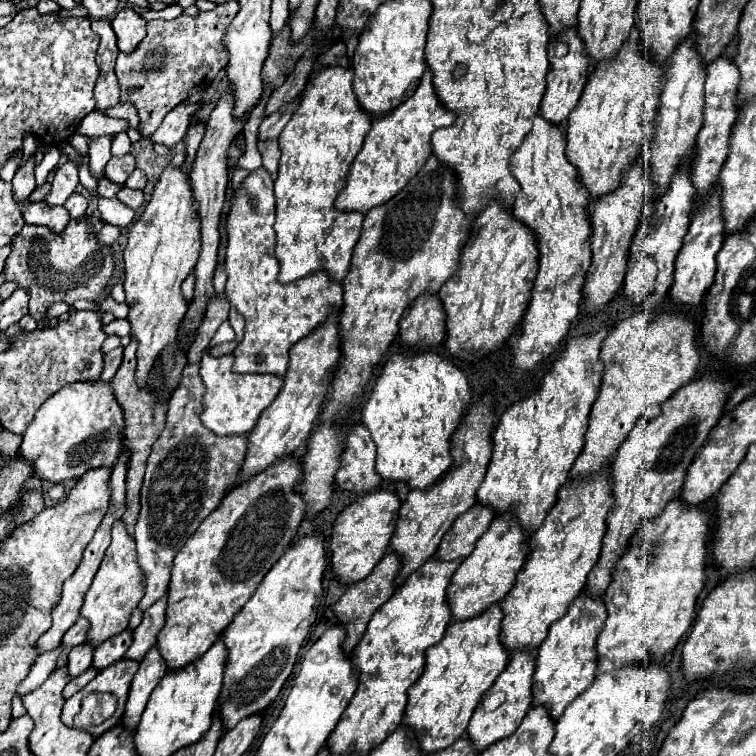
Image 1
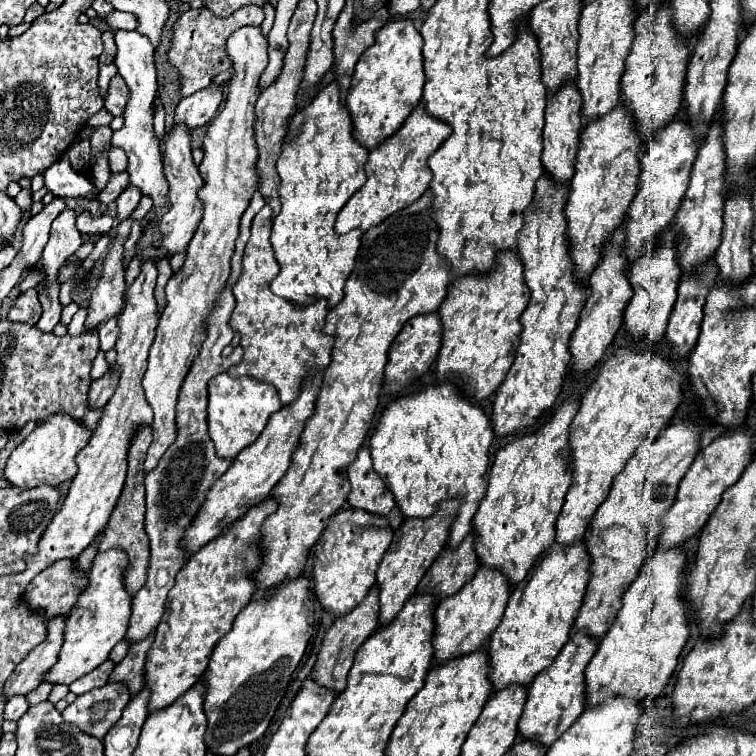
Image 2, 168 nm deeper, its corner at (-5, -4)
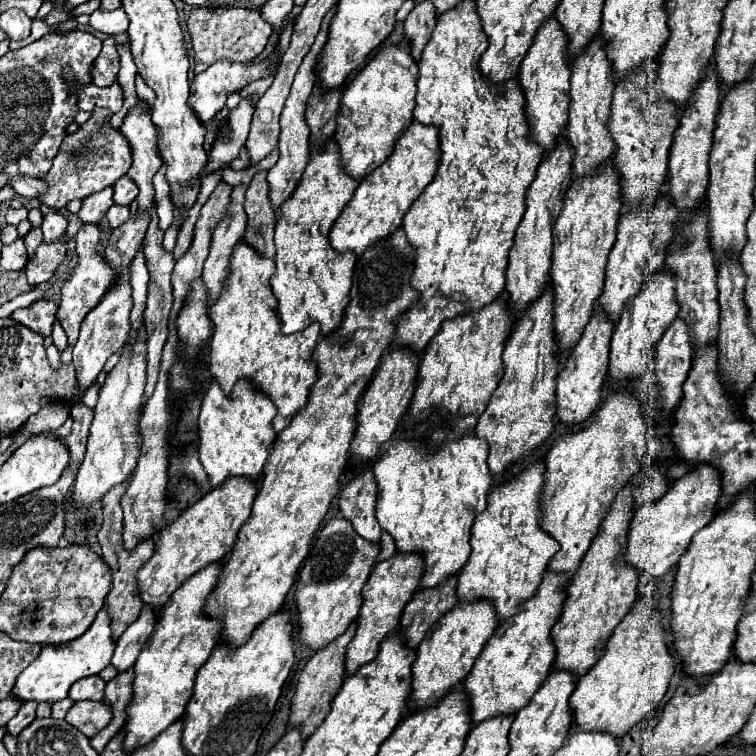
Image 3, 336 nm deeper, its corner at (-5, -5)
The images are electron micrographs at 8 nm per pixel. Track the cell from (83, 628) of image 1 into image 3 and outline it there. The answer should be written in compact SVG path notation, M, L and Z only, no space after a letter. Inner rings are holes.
M35 700L25 702L25 704L19 708L19 712L15 714L15 718L7 722L7 732L11 732L11 734L17 736L25 726L29 726L29 724L35 720L37 704L39 704L39 702L35 702Z

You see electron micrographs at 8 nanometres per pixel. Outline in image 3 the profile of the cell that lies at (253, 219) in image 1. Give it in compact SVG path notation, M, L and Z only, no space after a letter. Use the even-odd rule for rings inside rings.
M241 240L233 250L229 284L223 290L217 304L211 308L209 318L213 322L213 340L209 370L213 378L221 384L225 392L233 388L239 378L249 378L273 398L277 406L277 416L273 428L279 432L289 426L291 418L305 408L309 402L309 392L319 378L317 362L311 358L319 342L321 328L313 322L309 328L297 334L283 334L277 314L277 298L271 292L269 278L275 274L275 260L261 256L251 244Z

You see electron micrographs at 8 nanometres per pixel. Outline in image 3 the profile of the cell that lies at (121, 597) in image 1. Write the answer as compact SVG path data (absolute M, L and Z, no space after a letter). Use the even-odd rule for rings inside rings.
M103 606L99 610L97 618L93 620L93 624L89 626L89 630L83 636L79 636L77 640L71 640L69 644L43 646L37 660L33 660L33 664L29 664L19 674L15 688L13 688L13 694L17 698L21 698L23 702L27 702L27 700L37 700L37 702L63 700L75 680L79 680L83 676L99 674L111 662L113 650L115 650L115 640L111 634L111 620L109 620L107 606Z

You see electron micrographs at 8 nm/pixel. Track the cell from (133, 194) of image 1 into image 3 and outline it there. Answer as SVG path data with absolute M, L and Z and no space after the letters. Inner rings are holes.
M123 176L123 178L119 178L115 184L113 184L113 190L115 190L115 194L113 194L113 200L117 202L117 204L125 204L125 206L129 206L135 198L137 198L137 186L127 178L127 176Z

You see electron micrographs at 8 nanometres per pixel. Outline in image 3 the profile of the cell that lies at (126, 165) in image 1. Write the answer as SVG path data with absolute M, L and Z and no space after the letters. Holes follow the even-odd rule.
M109 186L109 188L103 188L101 192L89 194L83 200L83 206L79 210L79 218L83 222L99 222L111 206L113 206L113 188Z

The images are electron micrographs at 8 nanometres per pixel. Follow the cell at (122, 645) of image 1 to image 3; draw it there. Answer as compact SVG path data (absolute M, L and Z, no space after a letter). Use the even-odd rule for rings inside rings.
M85 676L77 680L77 684L73 684L73 688L69 690L69 698L73 702L103 700L103 688L105 688L105 682L99 676Z

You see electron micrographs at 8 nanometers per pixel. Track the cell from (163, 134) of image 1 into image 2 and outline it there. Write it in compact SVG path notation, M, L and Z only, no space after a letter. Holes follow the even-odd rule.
M211 83L209 87L189 95L189 97L183 97L175 109L175 121L183 121L187 123L189 129L195 129L195 127L201 127L205 123L209 123L215 113L217 113L217 107L219 103L223 101L223 91L221 91L221 85L217 83Z

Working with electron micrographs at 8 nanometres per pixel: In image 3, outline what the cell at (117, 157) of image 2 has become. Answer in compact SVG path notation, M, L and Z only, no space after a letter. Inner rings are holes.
M95 110L89 122L63 140L57 156L53 158L53 166L45 176L49 182L49 192L39 196L41 204L47 204L53 210L61 210L73 198L85 198L97 190L113 186L121 176L125 176L131 166L129 144L119 130L109 126L109 118L109 110Z

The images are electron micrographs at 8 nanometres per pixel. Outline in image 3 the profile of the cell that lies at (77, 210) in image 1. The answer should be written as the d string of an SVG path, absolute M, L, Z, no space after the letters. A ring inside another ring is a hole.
M85 224L85 226L81 226L77 236L75 236L77 238L79 264L75 266L73 276L61 288L61 304L59 304L59 310L57 310L57 318L59 318L59 322L63 324L63 328L65 328L67 336L69 336L69 344L75 344L83 318L87 316L89 310L93 310L97 306L101 296L109 290L109 286L115 280L113 268L109 268L109 264L95 254L99 236L101 236L101 226L99 224Z

